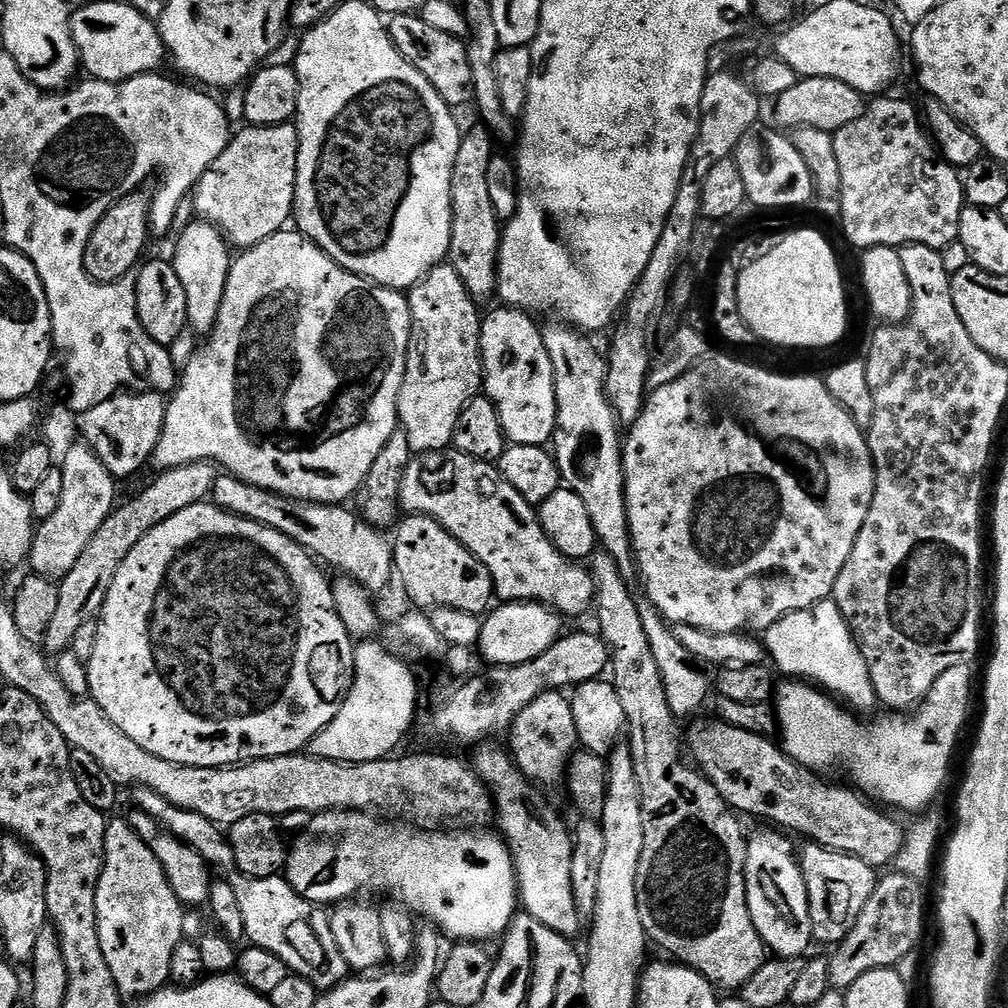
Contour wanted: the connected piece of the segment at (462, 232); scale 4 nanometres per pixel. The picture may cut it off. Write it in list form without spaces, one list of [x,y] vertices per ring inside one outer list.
[[[487,127],[472,128],[463,133],[458,146],[458,158],[454,158],[454,174],[450,174],[450,198],[452,199],[452,229],[450,230],[450,250],[446,257],[447,263],[458,270],[458,278],[466,286],[477,305],[484,306],[491,296],[497,295],[496,290],[496,258],[500,253],[502,222],[494,214],[494,206],[490,203],[490,194],[486,183],[486,173],[494,155],[492,140],[494,136]]]

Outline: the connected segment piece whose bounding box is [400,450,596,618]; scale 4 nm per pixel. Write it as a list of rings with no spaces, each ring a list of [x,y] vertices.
[[[445,450],[443,452],[422,452],[413,455],[411,462],[408,464],[406,474],[402,478],[402,486],[400,487],[400,506],[405,513],[415,514],[418,516],[428,516],[431,520],[437,520],[439,524],[449,532],[450,535],[462,546],[466,546],[466,550],[470,550],[470,554],[474,554],[474,558],[478,558],[478,562],[482,562],[482,566],[486,566],[486,570],[490,570],[492,575],[492,587],[495,595],[504,602],[531,602],[533,604],[544,604],[553,612],[559,612],[561,617],[580,616],[584,611],[591,609],[594,604],[596,591],[592,585],[592,573],[583,563],[569,560],[567,556],[563,556],[554,545],[550,542],[550,538],[546,538],[546,534],[540,525],[540,518],[537,509],[533,505],[526,502],[526,498],[522,498],[522,494],[518,494],[518,490],[514,490],[514,486],[510,486],[510,482],[506,482],[506,478],[502,478],[499,467],[495,463],[479,460],[478,458],[470,458],[466,454],[455,450]]]

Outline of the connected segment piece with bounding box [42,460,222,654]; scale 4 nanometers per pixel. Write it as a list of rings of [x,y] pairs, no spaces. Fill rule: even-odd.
[[[210,460],[165,468],[137,496],[132,496],[125,504],[123,501],[113,508],[106,522],[98,526],[98,534],[94,534],[94,538],[86,542],[86,550],[82,550],[78,562],[74,562],[70,574],[59,581],[58,606],[53,620],[50,621],[50,630],[46,630],[42,641],[49,653],[69,651],[72,639],[81,628],[82,622],[101,615],[106,594],[114,582],[114,574],[118,574],[118,566],[122,566],[126,554],[130,554],[130,550],[134,550],[134,546],[138,546],[138,542],[146,538],[149,530],[166,522],[166,518],[174,518],[174,514],[178,514],[178,510],[186,510],[186,506],[205,503],[211,497],[214,482],[221,474],[221,469]]]

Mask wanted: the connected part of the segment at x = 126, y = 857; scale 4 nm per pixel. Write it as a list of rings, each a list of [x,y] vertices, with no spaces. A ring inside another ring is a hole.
[[[127,819],[108,820],[104,839],[104,865],[96,887],[96,925],[106,966],[114,974],[121,997],[143,998],[159,992],[171,981],[170,958],[174,946],[185,939],[185,905],[170,890],[162,862],[132,829]]]

